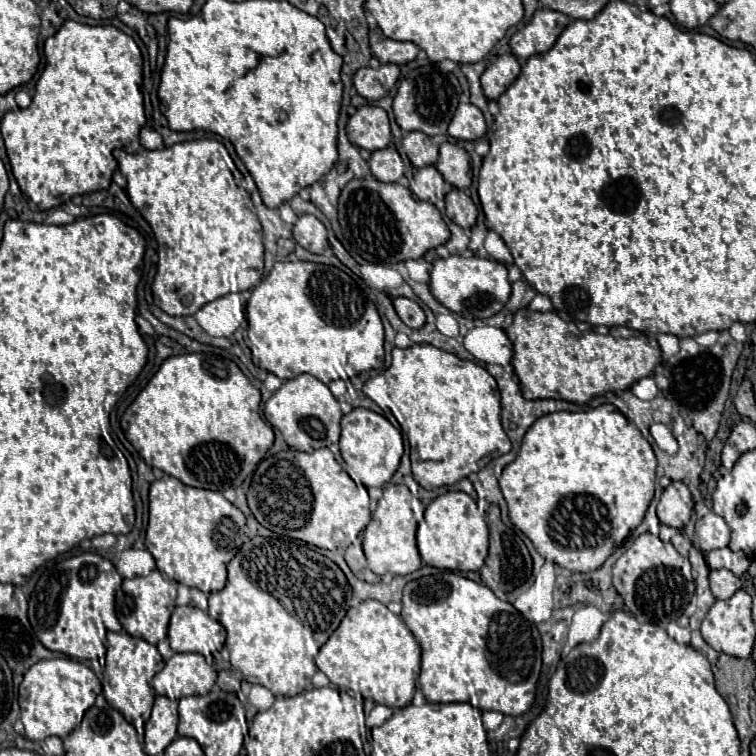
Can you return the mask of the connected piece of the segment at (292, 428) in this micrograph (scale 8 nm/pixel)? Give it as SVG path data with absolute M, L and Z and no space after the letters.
M300 374L292 380L286 380L264 404L264 418L282 432L290 448L302 450L302 452L330 448L336 454L336 460L342 464L342 458L338 454L342 410L338 400L328 390L328 386L318 378L314 378L312 374Z

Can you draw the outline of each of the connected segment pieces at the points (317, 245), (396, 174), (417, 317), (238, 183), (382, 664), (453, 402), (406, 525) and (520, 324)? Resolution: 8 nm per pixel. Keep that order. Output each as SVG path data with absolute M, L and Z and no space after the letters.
M312 214L298 216L298 222L292 228L292 238L314 254L322 254L330 246L324 224Z
M384 148L372 152L370 158L370 170L376 180L380 182L398 182L404 176L404 164L396 150Z
M394 298L394 308L406 326L410 326L410 328L422 328L424 326L424 322L426 322L424 310L414 300Z
M192 140L162 150L138 150L136 154L114 150L114 158L128 180L126 194L130 202L152 226L158 242L158 268L152 284L152 296L158 308L170 316L192 316L220 296L256 286L264 272L262 227L252 200L243 188L243 175L221 142Z
M364 600L350 608L316 656L316 666L332 684L390 708L402 708L412 700L420 664L421 649L416 638L402 618L392 614L378 600Z
M414 344L404 350L394 348L390 368L370 378L362 392L382 409L388 406L394 414L410 442L414 480L422 488L434 490L440 486L450 486L468 474L482 470L482 466L486 466L490 460L510 452L512 444L500 424L500 398L494 384L496 380L488 374L488 370L476 362L460 360L458 356L430 344Z
M390 484L378 500L376 512L364 530L364 554L374 574L412 574L422 566L416 543L418 523L424 518L425 507L404 484Z
M518 310L506 334L514 344L512 368L520 384L524 380L526 400L554 398L586 404L606 392L630 388L640 378L652 376L654 368L662 364L662 350L654 334L616 338L596 330L580 332L576 324L564 322L556 312Z

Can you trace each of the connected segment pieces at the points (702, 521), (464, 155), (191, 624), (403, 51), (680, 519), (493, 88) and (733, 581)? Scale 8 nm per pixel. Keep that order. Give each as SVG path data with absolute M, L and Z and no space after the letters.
M708 512L706 516L696 520L694 544L704 554L710 550L716 550L716 548L726 548L728 542L730 542L730 528L724 522L724 518L720 518L714 512Z
M444 142L440 146L440 158L436 162L436 170L452 188L464 190L464 188L470 188L472 184L470 154L460 144Z
M176 606L168 626L168 640L174 652L202 654L210 665L229 661L225 648L226 632L208 612L196 606Z
M378 28L370 32L370 48L372 54L382 64L408 64L416 58L420 48L412 42L394 42L386 38Z
M672 482L658 502L660 522L672 528L682 528L690 522L692 512L694 502L688 486L684 482Z
M502 54L498 56L482 74L482 90L488 100L498 100L500 94L514 82L514 78L520 74L520 64L514 54Z
M720 568L720 570L712 570L710 572L710 590L718 600L726 600L730 598L736 590L740 590L742 582L738 576L734 576L730 570Z

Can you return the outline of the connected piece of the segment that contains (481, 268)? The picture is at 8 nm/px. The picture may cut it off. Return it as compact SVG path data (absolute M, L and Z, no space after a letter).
M478 256L436 258L430 272L430 290L440 300L440 304L444 304L448 310L472 320L486 320L498 314L508 302L512 292L506 264L488 258L478 258Z

